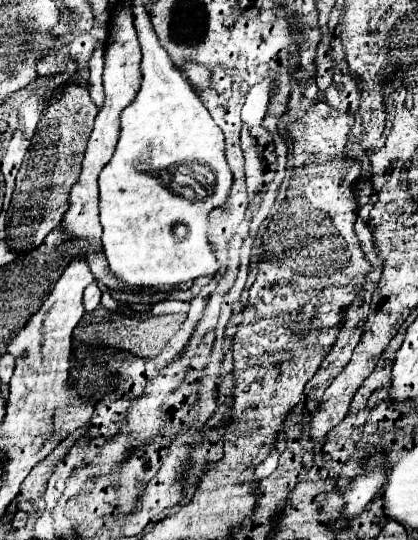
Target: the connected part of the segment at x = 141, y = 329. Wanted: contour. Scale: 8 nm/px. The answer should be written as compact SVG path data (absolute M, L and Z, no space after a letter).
M100 305L92 313L84 313L84 317L74 329L74 339L78 343L88 343L88 345L116 347L116 349L134 353L138 357L156 357L168 345L168 341L174 337L174 333L180 329L184 321L186 321L186 315L156 315L146 319L132 319L128 315L110 311Z

